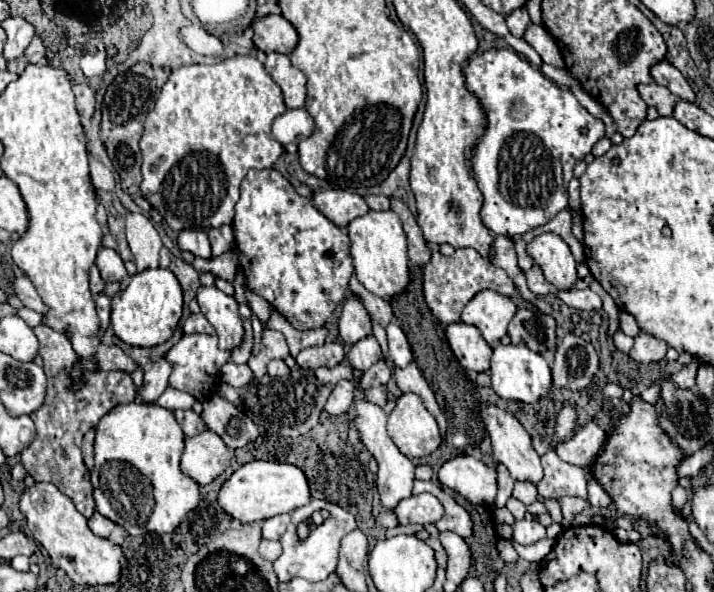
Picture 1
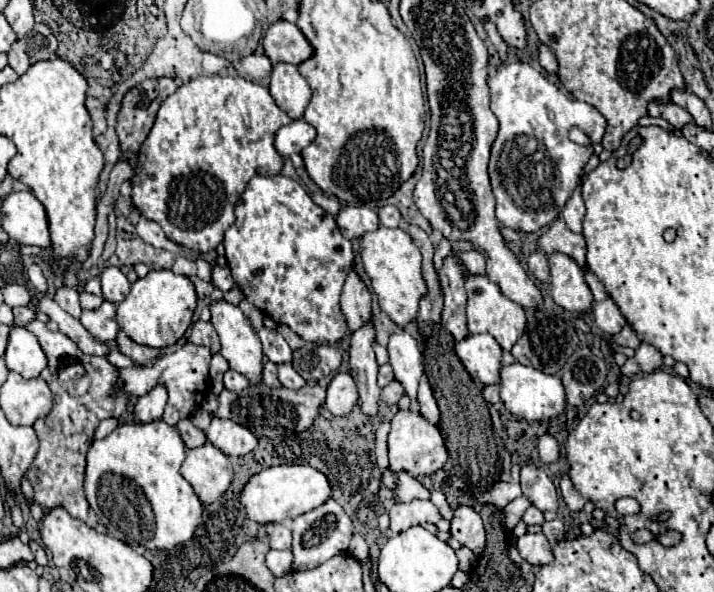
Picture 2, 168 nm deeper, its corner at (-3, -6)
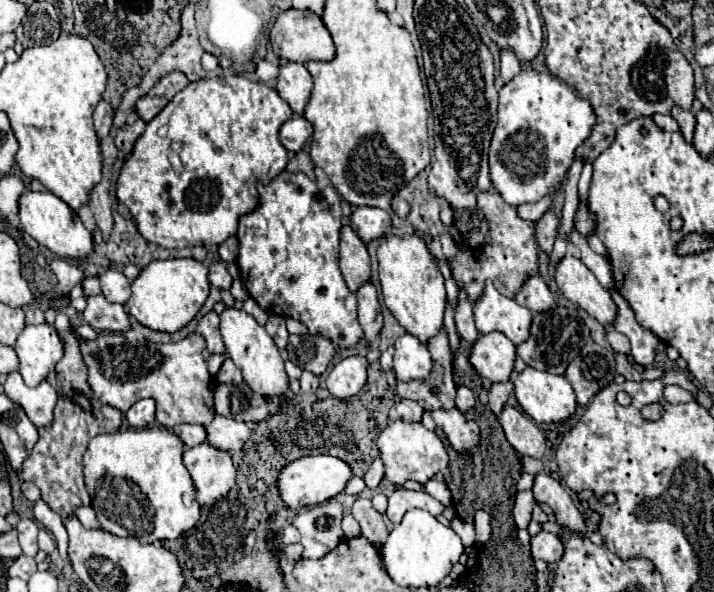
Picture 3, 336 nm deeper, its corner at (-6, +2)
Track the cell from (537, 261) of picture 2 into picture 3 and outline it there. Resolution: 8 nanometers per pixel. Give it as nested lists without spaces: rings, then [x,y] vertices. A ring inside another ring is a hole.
[[[550,208],[536,222],[536,240],[538,240],[538,246],[546,254],[552,252],[552,244],[554,244],[556,234],[558,234],[558,224],[560,224],[560,220],[554,216],[554,212]]]

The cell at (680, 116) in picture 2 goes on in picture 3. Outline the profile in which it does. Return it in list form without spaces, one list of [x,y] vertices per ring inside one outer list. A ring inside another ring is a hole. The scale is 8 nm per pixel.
[[[672,108],[672,118],[678,122],[684,140],[688,144],[692,144],[692,134],[694,134],[694,126],[696,126],[694,114],[688,112],[688,110],[682,110],[682,108]]]

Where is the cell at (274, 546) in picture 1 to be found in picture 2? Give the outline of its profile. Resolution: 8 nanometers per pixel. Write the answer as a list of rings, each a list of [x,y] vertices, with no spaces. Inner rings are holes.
[[[269,550],[267,552],[267,568],[275,576],[283,576],[285,572],[289,572],[291,560],[293,560],[293,554],[289,550]]]

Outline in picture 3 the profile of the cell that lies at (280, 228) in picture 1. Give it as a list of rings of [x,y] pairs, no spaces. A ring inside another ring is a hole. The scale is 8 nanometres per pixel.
[[[282,172],[268,184],[260,184],[260,206],[244,214],[238,226],[238,268],[242,284],[248,294],[258,302],[258,306],[268,314],[280,314],[284,318],[300,320],[310,334],[320,334],[330,338],[340,348],[354,348],[364,332],[356,316],[356,294],[352,294],[338,268],[338,244],[342,228],[340,194],[328,186],[320,190],[306,174]]]

